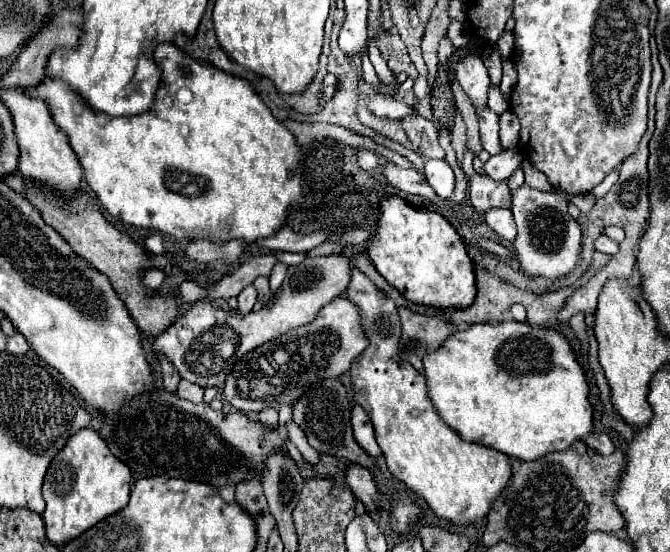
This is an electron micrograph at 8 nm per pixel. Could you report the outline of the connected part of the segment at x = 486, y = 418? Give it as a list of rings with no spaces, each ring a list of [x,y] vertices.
[[[520,322],[474,324],[450,334],[442,348],[424,356],[424,376],[428,398],[440,418],[460,432],[462,438],[496,448],[518,460],[538,460],[550,452],[562,452],[592,430],[592,406],[588,402],[588,384],[582,366],[576,362],[570,344],[556,332],[532,328]]]

